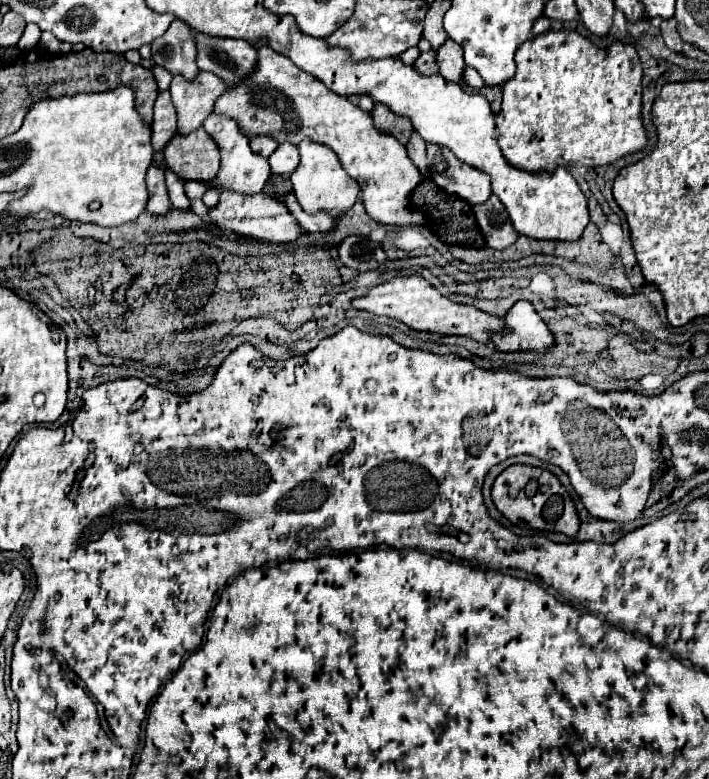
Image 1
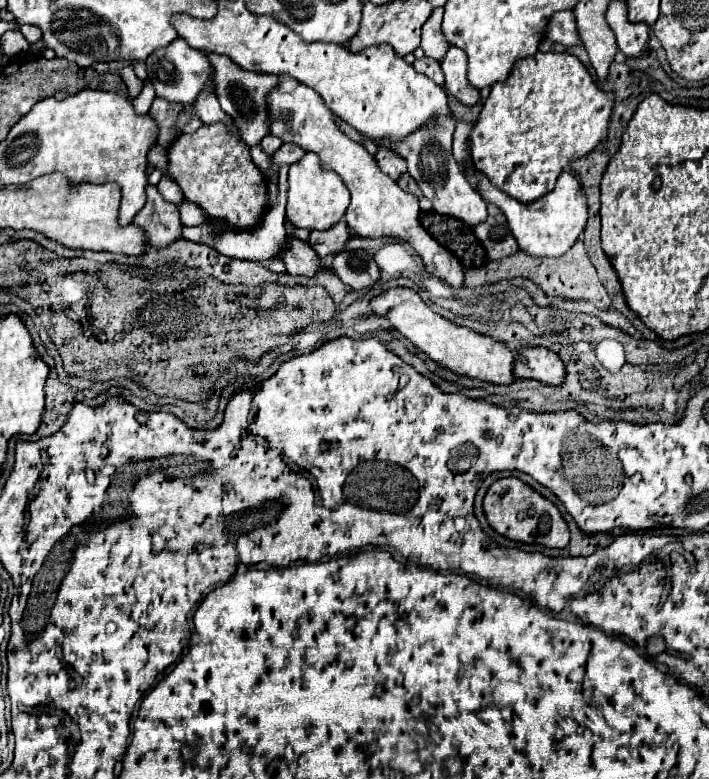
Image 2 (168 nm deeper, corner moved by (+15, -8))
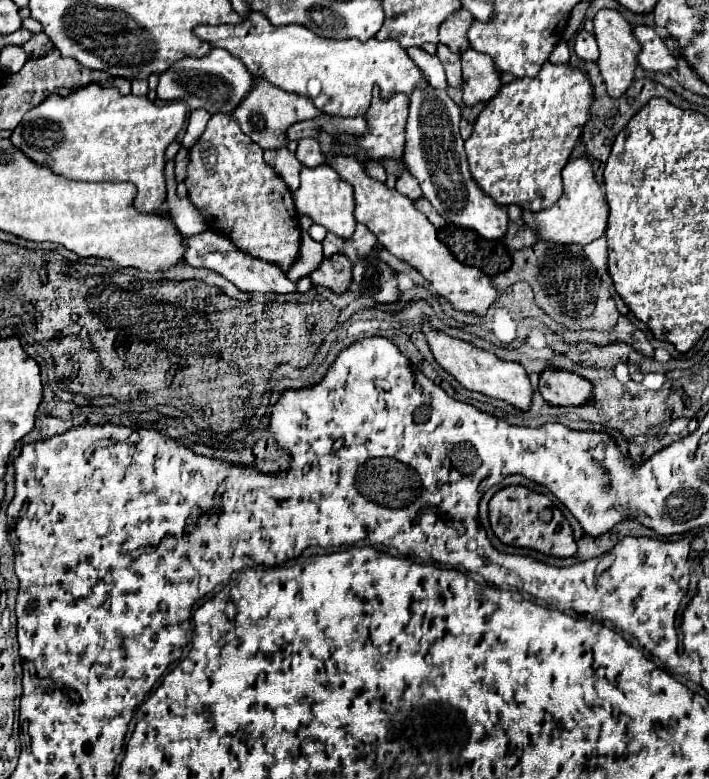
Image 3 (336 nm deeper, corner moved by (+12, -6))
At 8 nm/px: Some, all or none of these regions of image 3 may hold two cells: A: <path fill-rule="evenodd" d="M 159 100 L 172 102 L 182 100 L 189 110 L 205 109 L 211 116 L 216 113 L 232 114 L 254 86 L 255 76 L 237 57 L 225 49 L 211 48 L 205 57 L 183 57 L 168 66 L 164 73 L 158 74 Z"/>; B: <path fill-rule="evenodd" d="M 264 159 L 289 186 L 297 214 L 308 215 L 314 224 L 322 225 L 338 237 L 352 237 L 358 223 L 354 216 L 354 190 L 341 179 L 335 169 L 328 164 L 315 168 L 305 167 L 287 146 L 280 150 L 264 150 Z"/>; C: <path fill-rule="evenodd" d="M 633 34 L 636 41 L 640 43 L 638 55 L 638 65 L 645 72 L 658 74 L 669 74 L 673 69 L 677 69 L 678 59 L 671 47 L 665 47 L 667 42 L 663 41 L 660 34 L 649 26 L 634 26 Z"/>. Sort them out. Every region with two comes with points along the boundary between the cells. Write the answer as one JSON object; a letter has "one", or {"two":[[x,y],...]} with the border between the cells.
{"A":"one","B":{"two":[[303,165],[299,171],[299,186],[292,192]]},"C":"one"}

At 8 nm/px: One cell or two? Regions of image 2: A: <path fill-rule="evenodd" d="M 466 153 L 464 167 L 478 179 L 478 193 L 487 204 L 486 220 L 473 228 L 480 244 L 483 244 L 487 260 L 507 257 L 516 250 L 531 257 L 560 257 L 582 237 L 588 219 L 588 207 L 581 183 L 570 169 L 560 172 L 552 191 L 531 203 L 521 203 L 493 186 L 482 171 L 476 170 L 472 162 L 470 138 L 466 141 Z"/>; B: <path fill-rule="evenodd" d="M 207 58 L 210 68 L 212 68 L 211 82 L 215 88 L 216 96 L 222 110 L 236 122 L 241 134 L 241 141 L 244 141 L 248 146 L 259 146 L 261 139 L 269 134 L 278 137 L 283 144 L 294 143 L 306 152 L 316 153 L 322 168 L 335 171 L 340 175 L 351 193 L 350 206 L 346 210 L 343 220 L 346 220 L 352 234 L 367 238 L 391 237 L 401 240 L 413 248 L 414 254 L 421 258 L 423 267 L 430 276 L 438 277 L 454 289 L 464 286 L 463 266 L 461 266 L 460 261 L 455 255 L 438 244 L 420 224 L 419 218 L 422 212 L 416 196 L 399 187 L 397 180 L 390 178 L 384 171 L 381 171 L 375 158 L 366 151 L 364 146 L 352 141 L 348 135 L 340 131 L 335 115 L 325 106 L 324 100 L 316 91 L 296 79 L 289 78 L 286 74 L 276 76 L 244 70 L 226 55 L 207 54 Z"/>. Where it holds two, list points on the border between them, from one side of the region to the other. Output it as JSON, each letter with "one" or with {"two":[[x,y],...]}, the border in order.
{"A":{"two":[[487,204],[493,204],[503,214],[507,227],[519,249]]},"B":{"two":[[278,76],[277,83],[266,94],[266,124],[269,133]]}}

